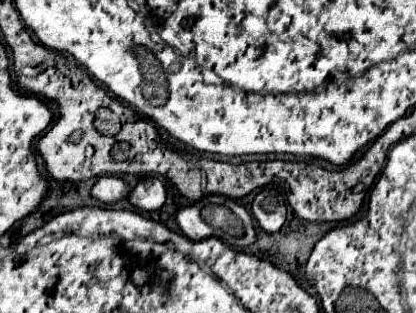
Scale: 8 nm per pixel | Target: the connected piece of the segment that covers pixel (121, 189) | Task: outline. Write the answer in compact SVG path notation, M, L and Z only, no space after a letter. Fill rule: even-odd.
M102 176L100 182L96 186L92 186L90 196L104 202L104 204L110 204L110 202L118 202L118 200L126 198L128 192L130 192L130 188L120 178Z

